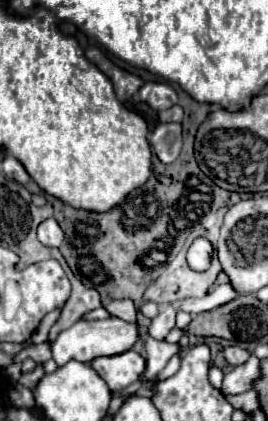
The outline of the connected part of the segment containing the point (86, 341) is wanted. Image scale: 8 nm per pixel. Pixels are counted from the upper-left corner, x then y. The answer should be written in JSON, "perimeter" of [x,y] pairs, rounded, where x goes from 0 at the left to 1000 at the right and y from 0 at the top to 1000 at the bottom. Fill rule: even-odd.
{"perimeter":[[[403,753],[381,762],[291,762],[269,777],[239,781],[201,819],[194,819],[194,853],[216,867],[254,862],[261,853],[306,857],[306,862],[336,862],[336,853],[358,853],[366,843],[425,843],[425,838],[455,838],[493,829],[493,819],[515,805],[515,781],[500,767],[470,767],[440,753]]]}

